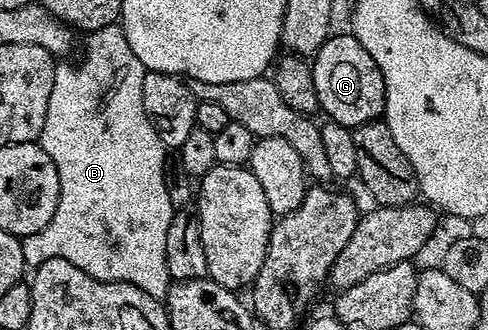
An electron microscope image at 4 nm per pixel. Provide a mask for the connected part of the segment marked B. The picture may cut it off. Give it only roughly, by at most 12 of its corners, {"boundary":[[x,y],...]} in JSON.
{"boundary":[[133,56],[111,116],[49,96],[53,220],[22,239],[163,300],[169,150]]}

